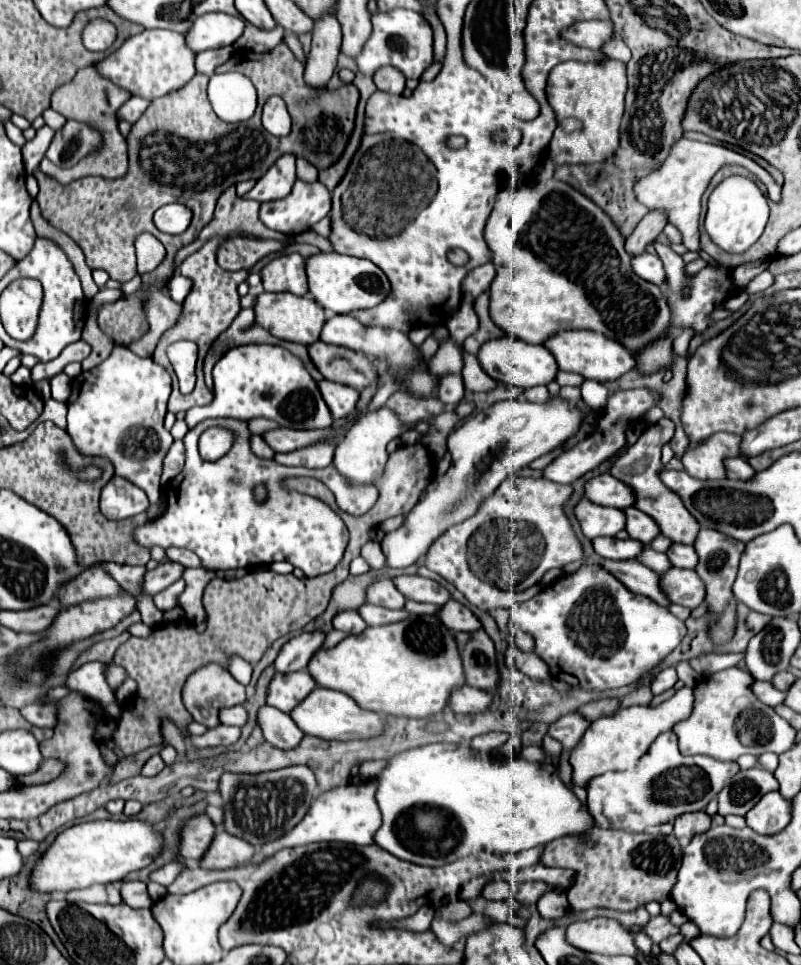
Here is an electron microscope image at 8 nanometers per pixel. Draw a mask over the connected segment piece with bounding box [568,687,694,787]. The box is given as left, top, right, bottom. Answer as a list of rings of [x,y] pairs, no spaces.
[[[678,689],[668,701],[658,707],[636,705],[618,709],[608,717],[600,717],[590,723],[580,743],[570,751],[568,763],[572,765],[572,781],[578,787],[586,787],[588,781],[596,775],[604,775],[606,771],[628,771],[636,765],[636,761],[648,751],[650,743],[664,731],[670,731],[676,721],[686,719],[692,713],[692,689]]]

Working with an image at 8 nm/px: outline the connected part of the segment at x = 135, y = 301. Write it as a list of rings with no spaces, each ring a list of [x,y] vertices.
[[[122,297],[122,301],[104,305],[98,311],[98,325],[118,345],[127,347],[130,341],[146,331],[140,297]]]

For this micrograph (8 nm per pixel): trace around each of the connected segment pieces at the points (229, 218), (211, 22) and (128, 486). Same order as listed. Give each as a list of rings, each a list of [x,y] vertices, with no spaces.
[[[226,189],[220,199],[218,199],[218,205],[216,205],[216,213],[214,213],[214,219],[202,229],[200,237],[192,243],[192,245],[186,245],[184,249],[180,249],[174,257],[174,269],[178,269],[180,261],[184,261],[190,253],[198,251],[204,241],[208,241],[210,237],[214,235],[226,235],[230,231],[236,231],[236,229],[244,229],[256,237],[264,237],[264,239],[276,239],[276,241],[286,241],[286,245],[292,245],[294,239],[288,237],[288,235],[282,235],[282,233],[276,233],[272,229],[268,229],[260,217],[258,217],[258,211],[260,211],[260,201],[252,201],[252,199],[240,199],[236,195],[236,189]]]
[[[206,13],[194,21],[190,33],[186,35],[186,41],[190,49],[196,49],[196,53],[200,53],[204,49],[218,49],[236,43],[244,29],[246,23],[238,15]]]
[[[112,477],[102,489],[100,511],[108,519],[126,519],[146,511],[148,497],[134,483],[124,477]]]

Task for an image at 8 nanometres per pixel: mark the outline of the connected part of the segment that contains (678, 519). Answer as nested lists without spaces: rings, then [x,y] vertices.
[[[666,417],[660,419],[656,425],[648,427],[648,429],[640,435],[640,439],[638,439],[632,447],[628,447],[628,449],[624,451],[622,457],[618,457],[618,461],[612,465],[610,473],[612,473],[616,479],[628,483],[628,485],[636,491],[636,497],[638,497],[638,499],[636,499],[636,507],[642,509],[644,513],[648,513],[648,515],[658,523],[662,535],[666,535],[666,537],[672,539],[674,543],[694,545],[694,541],[696,541],[696,537],[698,537],[698,531],[700,531],[698,521],[694,521],[692,513],[684,507],[682,499],[680,499],[674,491],[670,491],[670,489],[660,481],[660,477],[658,477],[658,473],[660,473],[660,469],[662,469],[660,449],[662,449],[664,443],[668,443],[668,441],[672,439],[672,435],[674,435],[674,423],[672,423],[670,419],[666,419]]]

